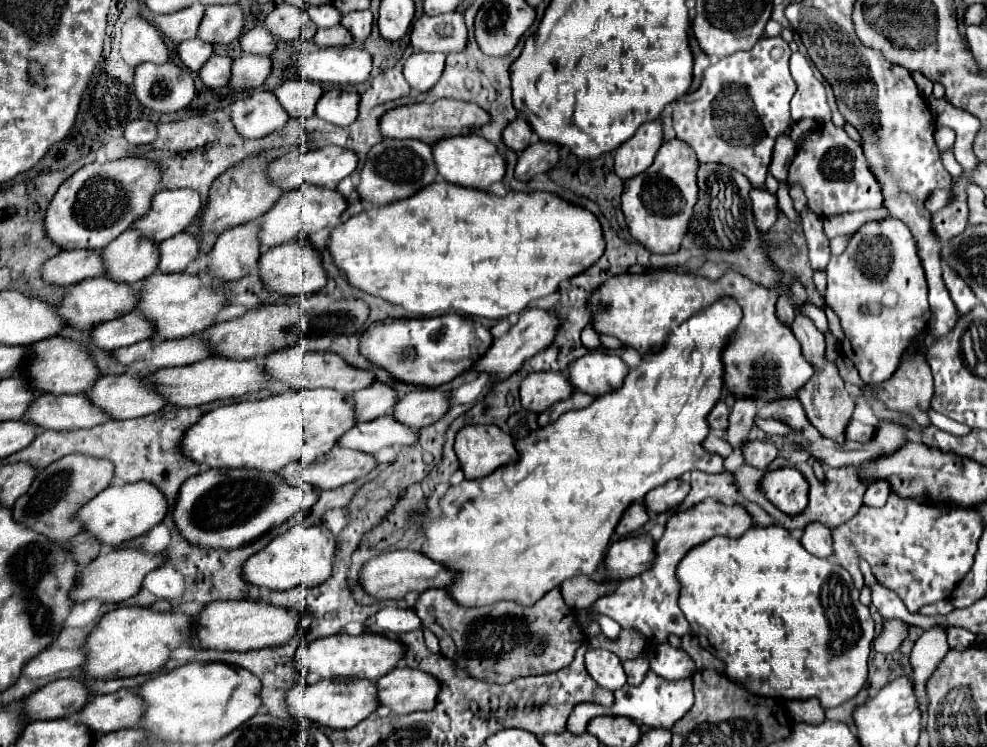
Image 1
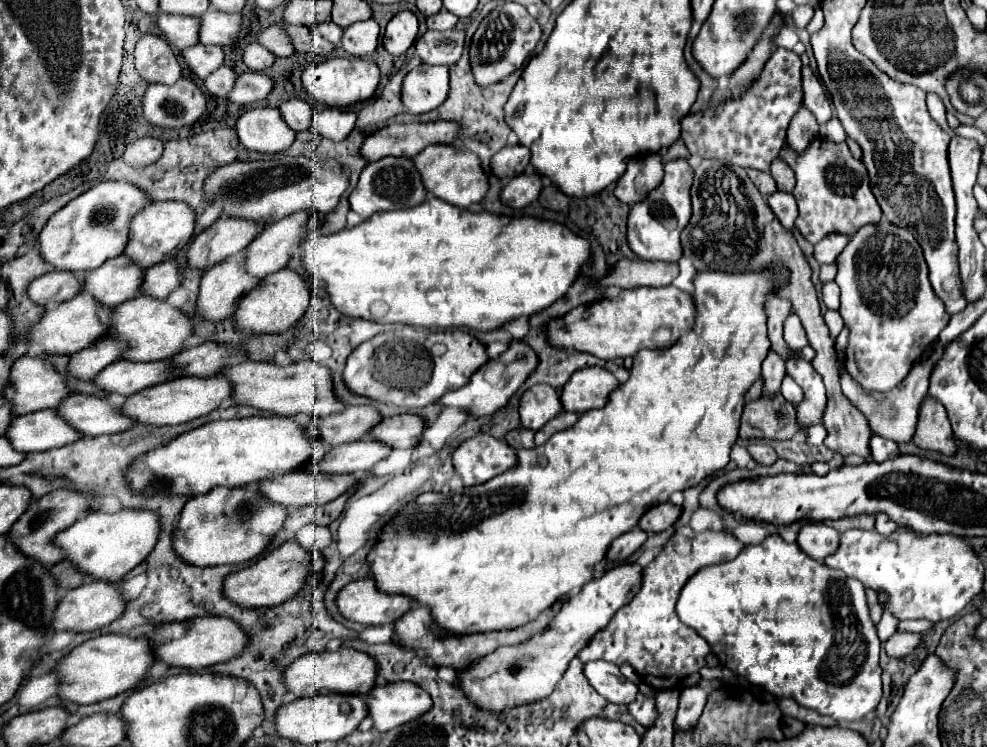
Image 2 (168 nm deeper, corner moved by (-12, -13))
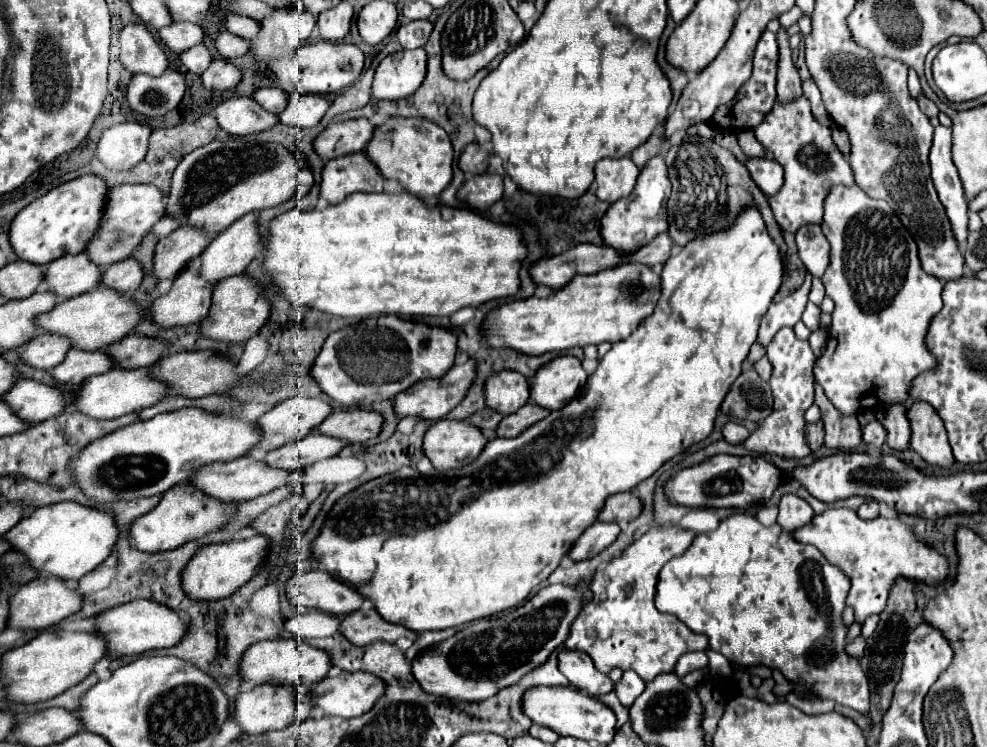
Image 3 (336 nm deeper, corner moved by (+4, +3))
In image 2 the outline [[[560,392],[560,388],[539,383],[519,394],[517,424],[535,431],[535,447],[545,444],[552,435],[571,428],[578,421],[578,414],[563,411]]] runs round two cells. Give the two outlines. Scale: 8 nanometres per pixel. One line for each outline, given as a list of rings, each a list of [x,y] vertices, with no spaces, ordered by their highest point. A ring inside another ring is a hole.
[[[539,383],[520,393],[517,424],[526,429],[540,430],[545,422],[563,412],[560,392],[560,388]]]
[[[563,411],[562,413],[553,416],[552,419],[543,424],[540,430],[535,431],[535,447],[545,444],[552,435],[563,432],[564,430],[567,430],[567,428],[571,428],[571,426],[578,421],[578,417],[578,414],[567,411]]]

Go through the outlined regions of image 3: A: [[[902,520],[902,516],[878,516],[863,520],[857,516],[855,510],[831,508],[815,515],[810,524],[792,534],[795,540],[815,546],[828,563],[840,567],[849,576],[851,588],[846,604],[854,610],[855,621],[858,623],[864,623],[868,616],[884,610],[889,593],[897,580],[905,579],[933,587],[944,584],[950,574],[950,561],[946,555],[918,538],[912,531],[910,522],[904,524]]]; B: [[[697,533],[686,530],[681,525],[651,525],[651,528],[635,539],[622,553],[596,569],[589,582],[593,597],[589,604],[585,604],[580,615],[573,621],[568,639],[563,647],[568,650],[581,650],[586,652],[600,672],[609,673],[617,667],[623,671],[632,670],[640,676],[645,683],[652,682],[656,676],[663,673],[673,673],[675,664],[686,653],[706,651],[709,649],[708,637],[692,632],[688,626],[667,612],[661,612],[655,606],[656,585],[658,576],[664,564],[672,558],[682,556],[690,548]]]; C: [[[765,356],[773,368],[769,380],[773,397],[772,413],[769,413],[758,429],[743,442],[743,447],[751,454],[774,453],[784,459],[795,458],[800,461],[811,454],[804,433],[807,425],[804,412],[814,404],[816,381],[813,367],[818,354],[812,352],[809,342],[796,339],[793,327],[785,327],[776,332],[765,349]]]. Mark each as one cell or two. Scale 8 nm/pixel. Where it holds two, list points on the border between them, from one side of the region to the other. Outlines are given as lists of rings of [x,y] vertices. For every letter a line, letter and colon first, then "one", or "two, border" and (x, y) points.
A: one
B: one
C: one

